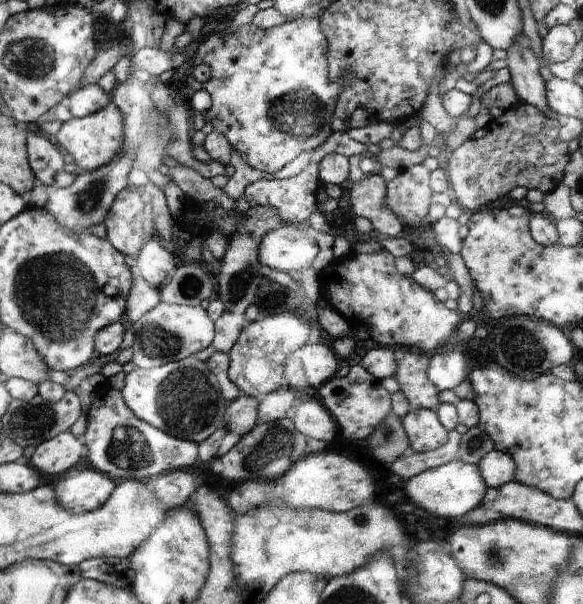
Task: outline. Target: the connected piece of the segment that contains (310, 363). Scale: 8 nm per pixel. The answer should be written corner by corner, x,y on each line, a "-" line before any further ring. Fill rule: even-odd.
324,344
305,345
299,350
298,356
301,358
306,377
316,389
326,383
326,379
330,379
338,369
336,355
328,347
324,347

